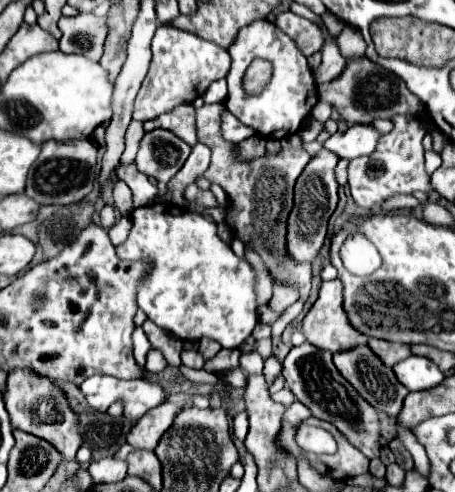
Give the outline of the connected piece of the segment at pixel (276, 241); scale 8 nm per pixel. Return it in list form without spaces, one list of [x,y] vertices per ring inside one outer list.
[[[204,104],[196,110],[196,128],[198,140],[204,142],[212,150],[212,162],[206,170],[206,178],[214,184],[220,184],[228,198],[230,208],[226,210],[226,224],[236,238],[252,244],[252,248],[260,254],[264,264],[272,270],[274,280],[278,282],[294,282],[300,290],[300,298],[308,298],[312,268],[310,264],[294,264],[286,262],[284,256],[284,236],[286,236],[286,218],[292,210],[292,194],[294,182],[310,162],[310,154],[304,150],[304,142],[298,134],[290,138],[282,138],[282,152],[270,158],[256,158],[252,162],[236,162],[234,160],[234,144],[224,142],[220,136],[220,112],[224,104]]]

